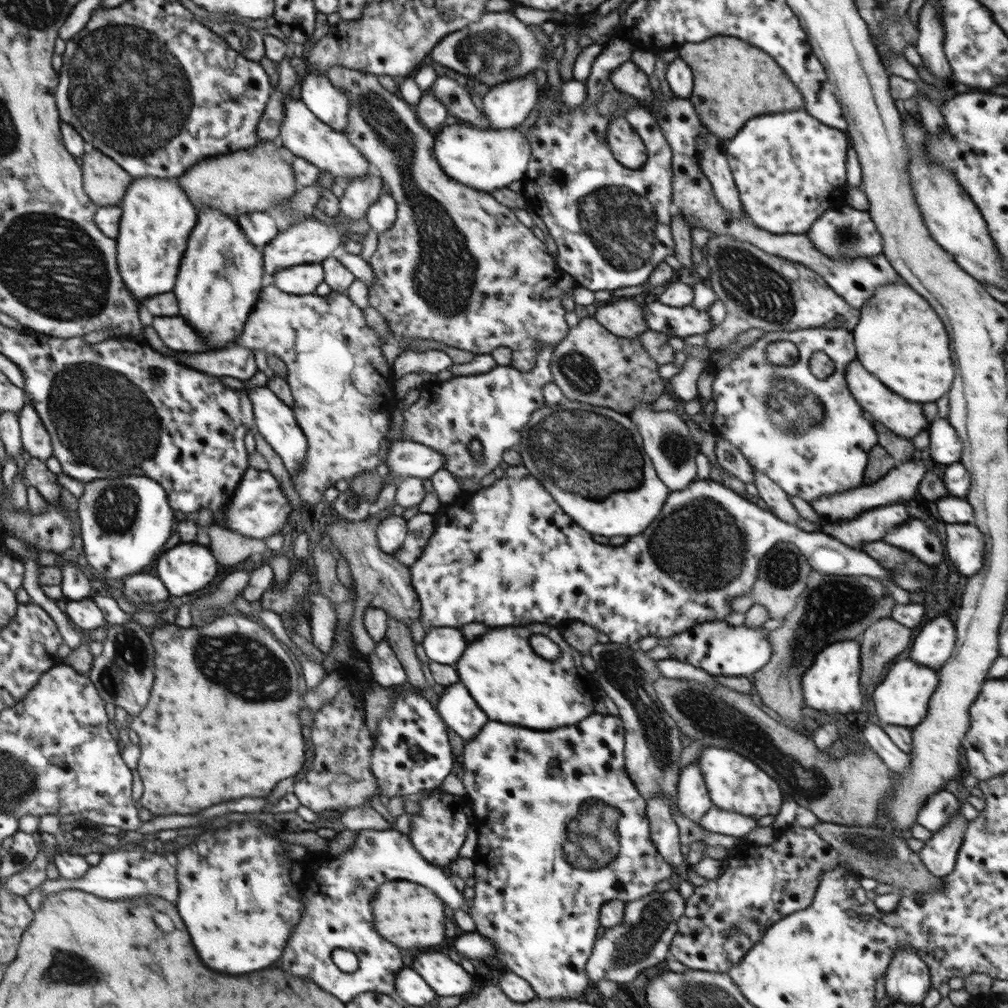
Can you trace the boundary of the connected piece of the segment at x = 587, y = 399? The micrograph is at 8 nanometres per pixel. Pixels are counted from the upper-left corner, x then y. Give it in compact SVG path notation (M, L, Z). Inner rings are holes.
M584 317L576 328L554 347L550 368L554 384L562 389L571 401L582 402L598 407L607 407L615 412L630 414L639 405L650 405L666 393L666 382L658 375L659 364L654 362L644 346L636 339L626 339L607 332L594 317Z

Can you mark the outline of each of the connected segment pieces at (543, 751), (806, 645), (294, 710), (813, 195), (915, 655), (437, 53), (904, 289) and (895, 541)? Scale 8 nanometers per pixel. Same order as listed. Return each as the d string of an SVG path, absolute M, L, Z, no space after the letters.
M593 712L590 716L582 719L580 723L568 726L568 728L556 728L550 732L538 732L538 730L528 730L528 728L518 728L518 726L510 726L510 724L500 724L500 722L488 722L473 740L466 742L464 745L464 752L462 754L462 762L464 763L464 776L462 776L462 784L467 792L466 797L469 797L473 803L474 816L469 824L476 828L478 832L478 848L473 856L475 862L475 871L473 878L475 879L474 891L475 896L473 898L473 905L468 908L470 916L473 918L476 924L476 932L486 936L486 939L490 938L490 941L494 941L494 954L497 961L500 962L501 966L508 968L510 972L517 974L520 978L528 981L532 985L532 989L535 990L538 999L574 999L575 996L583 994L589 986L589 976L586 974L586 963L592 954L594 942L596 942L596 930L599 927L599 910L602 904L610 902L610 900L620 900L624 903L634 902L634 900L640 900L642 896L654 893L656 886L659 882L664 880L670 880L674 874L683 876L684 869L674 868L670 863L666 862L666 859L662 858L662 855L658 853L658 849L654 847L653 840L650 838L650 826L649 819L647 818L646 808L647 799L640 794L636 789L634 782L630 779L628 772L626 771L626 760L624 755L625 750L625 739L624 739L624 728L622 719L614 715L602 715L600 713Z
M810 572L806 588L798 597L794 610L780 621L779 628L770 630L770 662L751 676L762 702L782 718L789 718L788 722L803 725L802 676L809 670L818 652L830 644L852 640L877 620L890 617L894 603L890 589L878 579Z
M224 615L202 626L193 625L183 628L176 623L167 624L153 631L150 629L150 639L154 645L154 688L152 698L148 706L141 710L138 716L130 721L130 728L138 734L140 739L140 760L138 760L138 776L142 779L144 791L139 803L140 807L148 809L154 814L196 814L208 806L222 804L228 800L238 798L264 798L272 792L272 788L294 774L298 774L304 766L305 740L300 726L300 708L303 706L303 698L298 688L298 676L302 675L301 666L296 662L294 655L277 640L268 630L264 630L253 617L243 615Z
M804 108L754 116L724 144L745 214L758 228L781 235L805 234L826 209L845 204L849 146L845 131L822 124Z
M942 615L931 616L914 638L908 658L939 670L954 652L956 638L955 623Z
M490 12L478 17L478 21L451 32L431 50L432 59L446 68L472 76L474 80L486 82L490 87L518 80L541 68L547 62L544 45L538 43L530 26L518 20L512 12Z
M894 282L876 288L873 297L864 302L859 312L860 319L852 331L853 340L858 352L857 359L870 374L874 374L892 392L912 402L936 402L950 390L954 366L948 350L948 334L932 306L908 283Z
M912 516L884 535L882 542L905 549L926 564L939 565L944 561L942 540L924 520Z

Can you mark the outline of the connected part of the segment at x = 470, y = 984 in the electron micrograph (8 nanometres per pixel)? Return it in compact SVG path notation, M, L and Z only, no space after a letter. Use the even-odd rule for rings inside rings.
M422 952L413 960L413 969L426 980L438 998L441 996L465 998L480 985L474 974L468 973L460 963L452 961L448 954Z

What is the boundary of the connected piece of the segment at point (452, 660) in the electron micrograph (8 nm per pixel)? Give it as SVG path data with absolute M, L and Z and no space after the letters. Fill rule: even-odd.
M432 627L422 642L429 660L445 665L455 665L466 649L468 640L461 629L452 627Z

